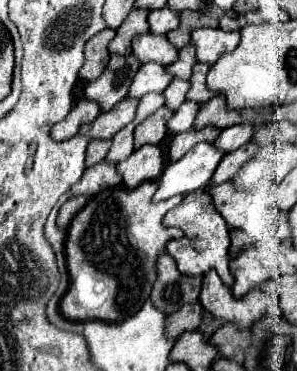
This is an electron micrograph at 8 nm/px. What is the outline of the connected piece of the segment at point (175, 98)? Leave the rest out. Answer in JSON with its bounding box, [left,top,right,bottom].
[164,79,190,111]

